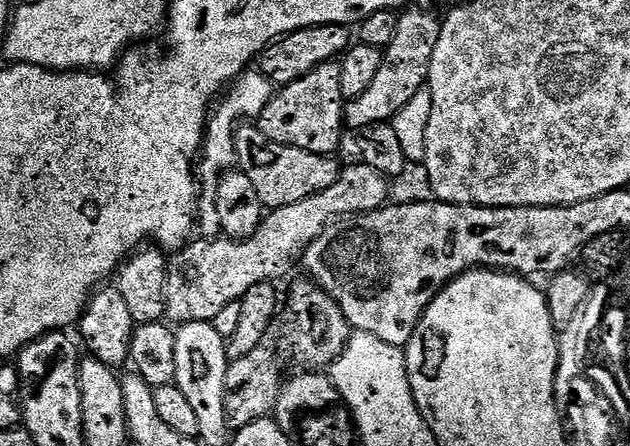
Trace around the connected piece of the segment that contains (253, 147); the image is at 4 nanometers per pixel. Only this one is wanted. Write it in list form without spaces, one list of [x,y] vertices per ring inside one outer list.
[[[242,126],[237,130],[236,167],[251,178],[259,194],[259,202],[269,210],[291,206],[291,202],[303,202],[303,198],[311,198],[311,194],[327,190],[327,186],[334,184],[341,173],[342,165],[335,161],[333,156],[320,156],[302,148],[292,148],[289,144],[272,143],[265,139],[257,126]]]

